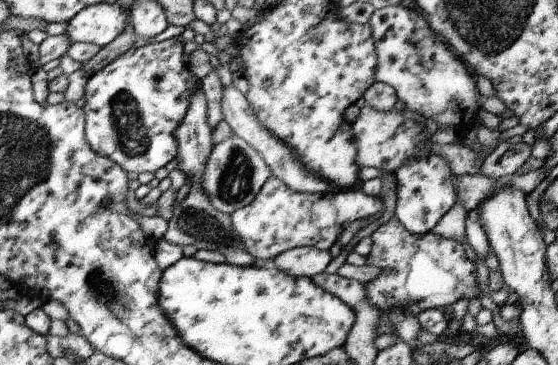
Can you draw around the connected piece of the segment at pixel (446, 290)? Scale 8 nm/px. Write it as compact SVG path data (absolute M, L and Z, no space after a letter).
M395 216L387 224L379 227L371 235L371 238L373 244L371 252L367 256L366 264L380 268L382 273L364 284L364 286L368 302L380 311L376 327L378 336L384 334L384 332L396 334L391 321L391 311L393 309L401 309L417 318L425 310L452 306L460 298L472 300L476 296L482 296L476 279L475 264L473 259L466 255L466 249L462 243L441 237L432 232L423 235L414 234L412 231L406 230Z

